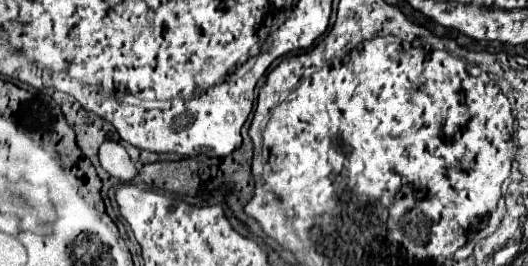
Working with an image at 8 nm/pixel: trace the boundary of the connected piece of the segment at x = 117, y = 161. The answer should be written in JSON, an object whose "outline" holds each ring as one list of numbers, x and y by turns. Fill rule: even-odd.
{"outline":[[104,141,98,149,98,157,100,157,100,165,120,181,132,181,138,175,126,149,116,141]]}

